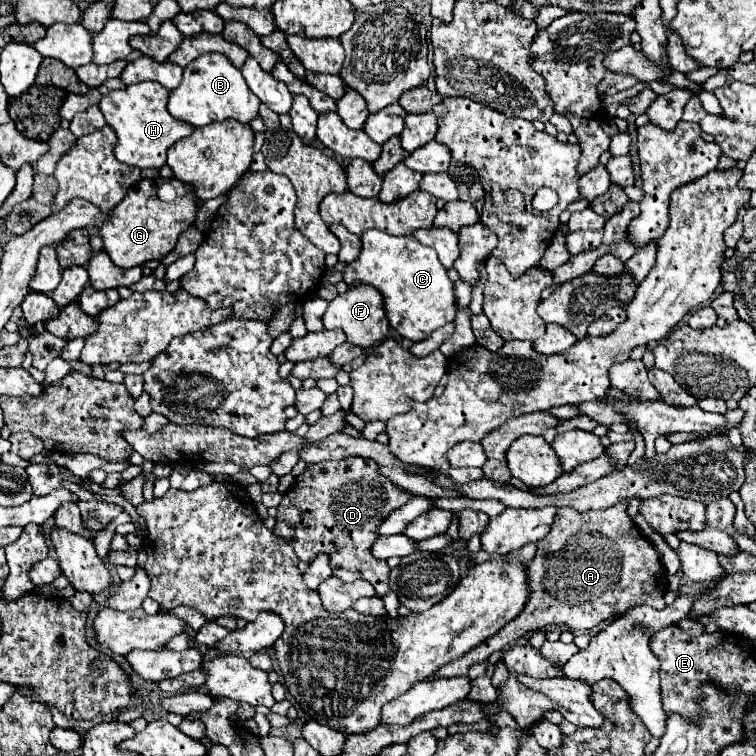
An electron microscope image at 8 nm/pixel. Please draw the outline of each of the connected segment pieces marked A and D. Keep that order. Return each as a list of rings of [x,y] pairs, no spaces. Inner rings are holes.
[[[621,501],[611,509],[587,513],[579,513],[571,507],[557,509],[551,531],[537,543],[537,553],[533,561],[527,563],[531,597],[523,613],[519,613],[519,617],[515,617],[515,621],[511,621],[507,629],[495,633],[495,637],[489,637],[475,649],[467,651],[463,657],[449,661],[441,669],[437,669],[433,679],[467,677],[471,665],[489,659],[491,653],[503,649],[519,637],[551,625],[567,627],[573,631],[589,631],[597,627],[603,619],[621,617],[627,609],[643,603],[655,609],[663,609],[663,565],[649,539],[637,535],[635,523],[625,513],[627,503],[629,501]],[[647,583],[657,583],[657,587],[651,591]]]
[[[349,457],[343,461],[309,463],[307,469],[295,479],[291,489],[283,495],[281,503],[277,505],[277,515],[275,515],[277,525],[275,525],[273,533],[277,537],[285,539],[301,561],[311,563],[319,553],[325,553],[329,557],[329,565],[331,565],[335,577],[339,577],[345,583],[353,583],[355,579],[365,579],[371,585],[375,585],[377,595],[383,597],[391,591],[389,583],[387,583],[391,569],[387,567],[385,561],[377,561],[371,555],[371,545],[377,539],[375,529],[379,527],[379,521],[383,521],[383,517],[387,517],[387,513],[399,509],[399,505],[403,505],[409,497],[413,497],[413,495],[395,487],[387,477],[377,473],[375,461],[367,461],[363,457]]]

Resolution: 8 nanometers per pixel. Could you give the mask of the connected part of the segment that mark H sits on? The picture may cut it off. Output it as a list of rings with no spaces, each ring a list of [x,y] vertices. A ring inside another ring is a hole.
[[[155,83],[129,85],[121,91],[111,91],[101,99],[99,109],[107,125],[117,133],[115,157],[121,163],[139,169],[147,169],[147,167],[161,169],[167,159],[167,149],[179,139],[189,137],[193,133],[191,125],[183,125],[183,121],[175,121],[171,113],[167,113],[167,99],[169,99],[167,89]]]

